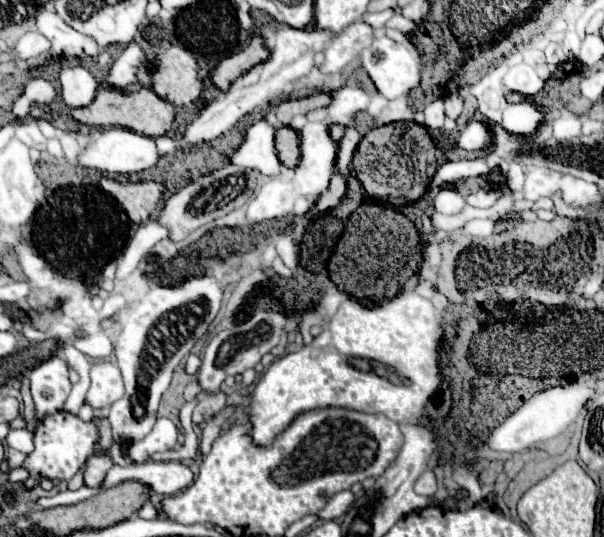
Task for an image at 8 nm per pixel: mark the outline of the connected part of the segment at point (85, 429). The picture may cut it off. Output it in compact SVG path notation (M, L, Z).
M56 412L48 416L48 420L40 420L34 430L34 444L36 450L26 458L24 466L30 470L30 478L24 482L24 486L32 488L40 484L42 478L50 480L70 480L78 468L84 468L84 484L86 486L100 486L104 480L104 474L108 468L116 464L130 464L132 460L128 456L116 456L116 446L110 448L110 454L96 454L94 444L98 440L98 420L82 422L78 416L72 416L68 412Z

